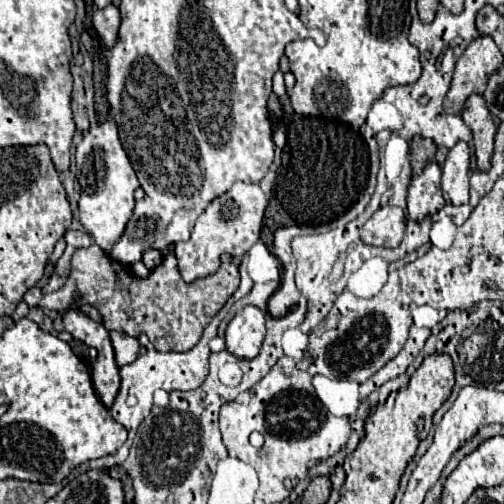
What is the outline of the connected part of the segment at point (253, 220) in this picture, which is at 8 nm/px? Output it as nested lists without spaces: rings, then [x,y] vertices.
[[[237,182],[229,192],[215,198],[207,206],[207,210],[199,216],[199,220],[193,228],[191,240],[179,242],[175,246],[179,270],[185,278],[185,282],[193,282],[195,278],[217,272],[223,252],[229,252],[235,258],[241,258],[259,240],[267,204],[269,204],[269,200],[257,184],[245,184],[245,182]]]

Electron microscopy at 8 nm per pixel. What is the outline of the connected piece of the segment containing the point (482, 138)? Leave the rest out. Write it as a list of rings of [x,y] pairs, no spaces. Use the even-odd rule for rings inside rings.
[[[469,96],[463,112],[461,112],[465,124],[473,132],[473,142],[475,142],[475,162],[477,168],[489,170],[491,168],[491,158],[495,150],[495,134],[497,134],[497,124],[499,120],[489,112],[483,96]]]

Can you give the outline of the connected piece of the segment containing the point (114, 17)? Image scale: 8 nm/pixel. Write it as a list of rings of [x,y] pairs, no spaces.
[[[107,6],[103,10],[97,10],[93,14],[93,26],[99,32],[103,44],[107,48],[113,48],[117,42],[117,30],[119,30],[121,18],[119,18],[119,8],[117,6]]]

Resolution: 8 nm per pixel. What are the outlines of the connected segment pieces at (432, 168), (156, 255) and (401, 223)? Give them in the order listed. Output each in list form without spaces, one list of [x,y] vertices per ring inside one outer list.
[[[435,162],[427,164],[423,172],[411,180],[407,196],[409,218],[421,222],[425,216],[439,212],[445,206],[439,180],[441,180],[441,168]]]
[[[151,249],[148,252],[145,252],[142,256],[142,262],[146,265],[149,270],[152,270],[157,264],[161,263],[163,259],[163,254],[165,254],[162,250]]]
[[[397,206],[379,208],[363,226],[361,240],[371,246],[397,248],[405,232],[405,214]]]

